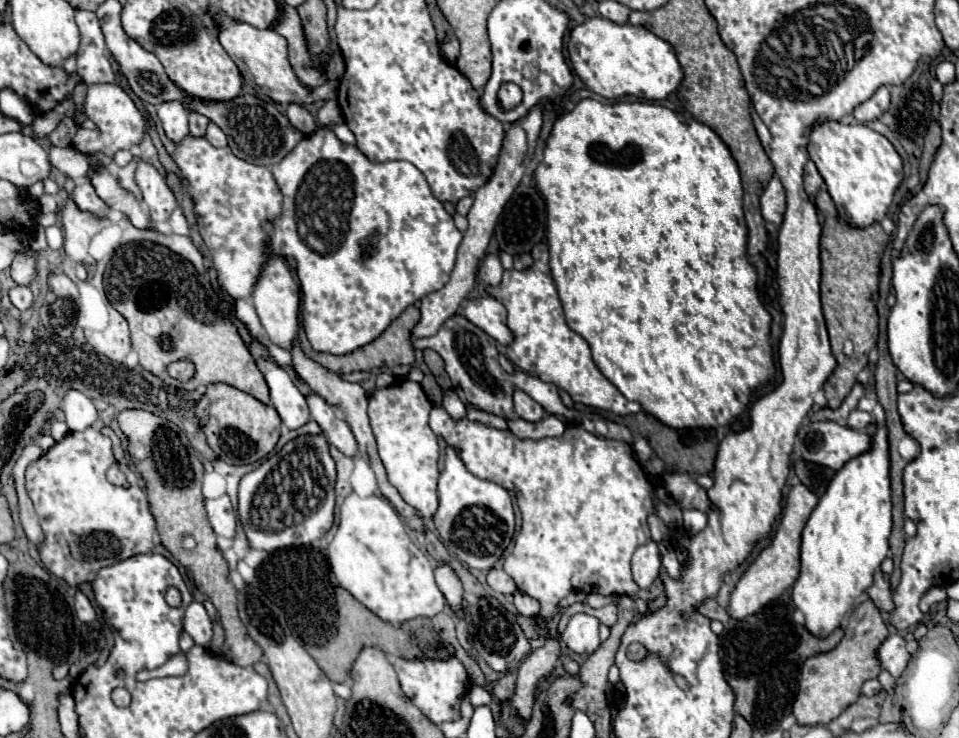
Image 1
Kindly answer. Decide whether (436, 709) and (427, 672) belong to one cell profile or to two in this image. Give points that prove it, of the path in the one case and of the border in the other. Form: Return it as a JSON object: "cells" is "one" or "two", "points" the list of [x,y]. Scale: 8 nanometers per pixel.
{"cells":"one","points":[[433,703]]}

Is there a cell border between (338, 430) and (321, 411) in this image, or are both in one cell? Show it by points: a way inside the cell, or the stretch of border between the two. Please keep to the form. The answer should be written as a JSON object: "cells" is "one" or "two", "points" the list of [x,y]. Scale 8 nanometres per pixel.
{"cells":"one","points":[[326,424]]}

